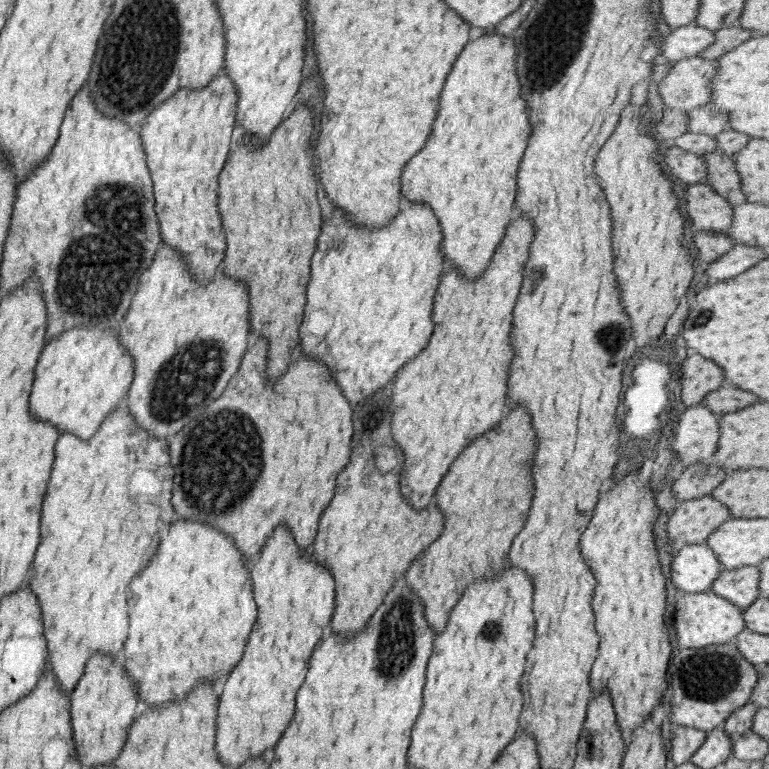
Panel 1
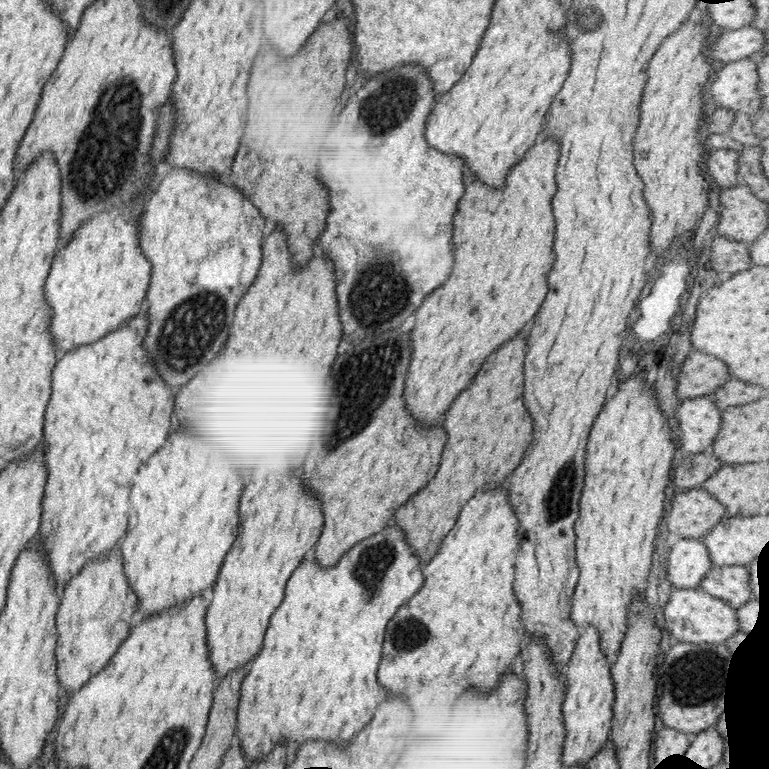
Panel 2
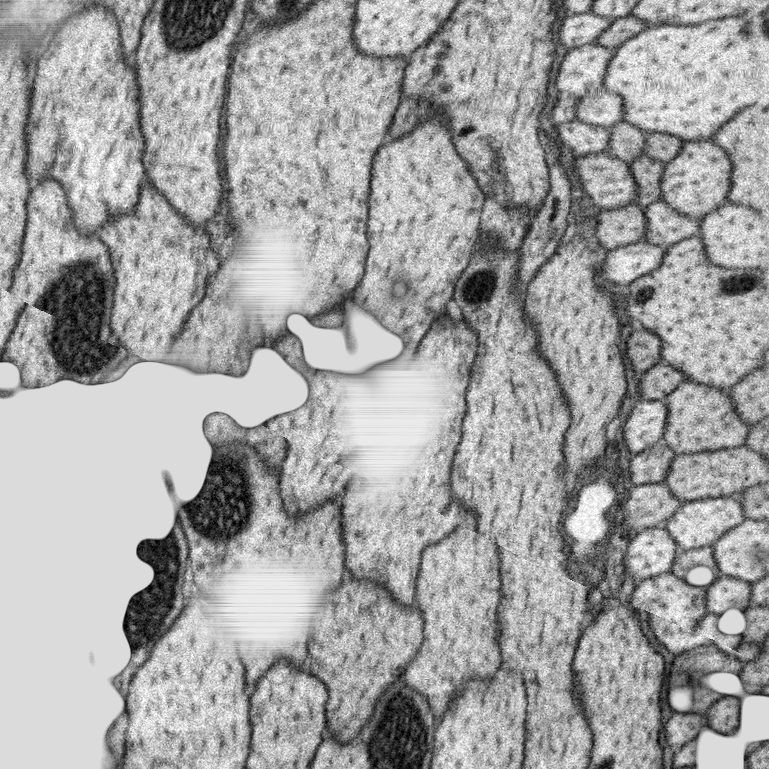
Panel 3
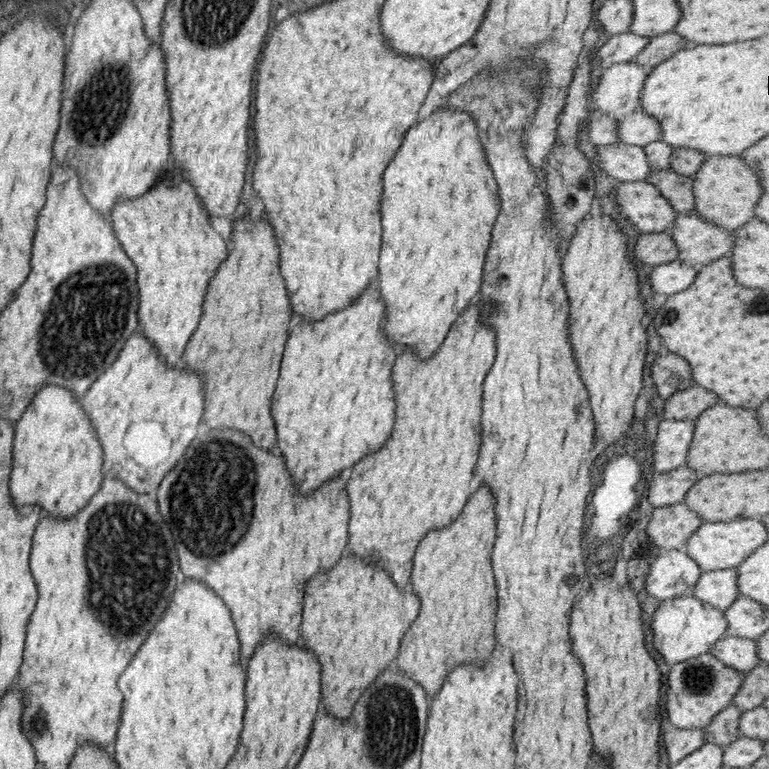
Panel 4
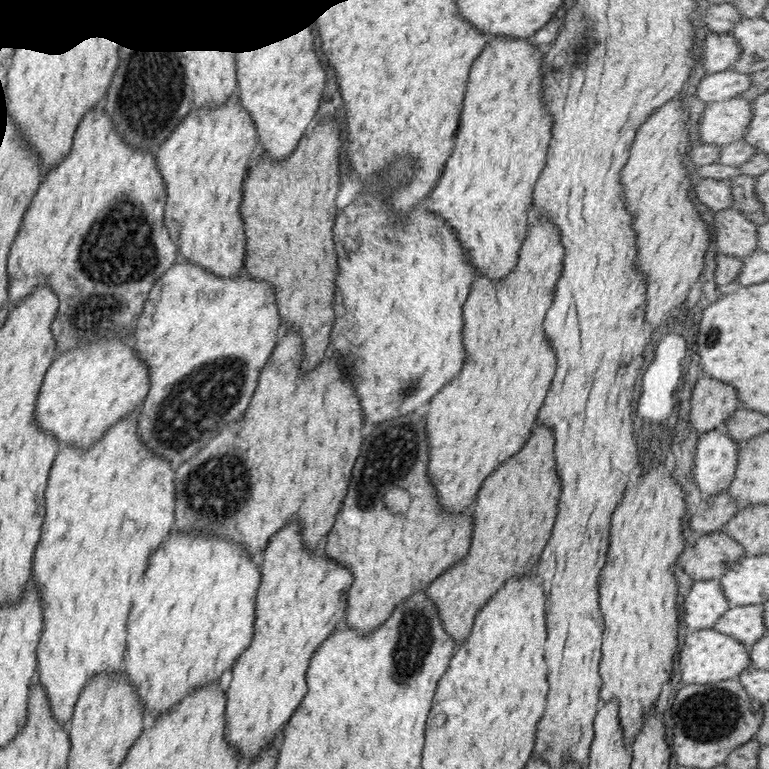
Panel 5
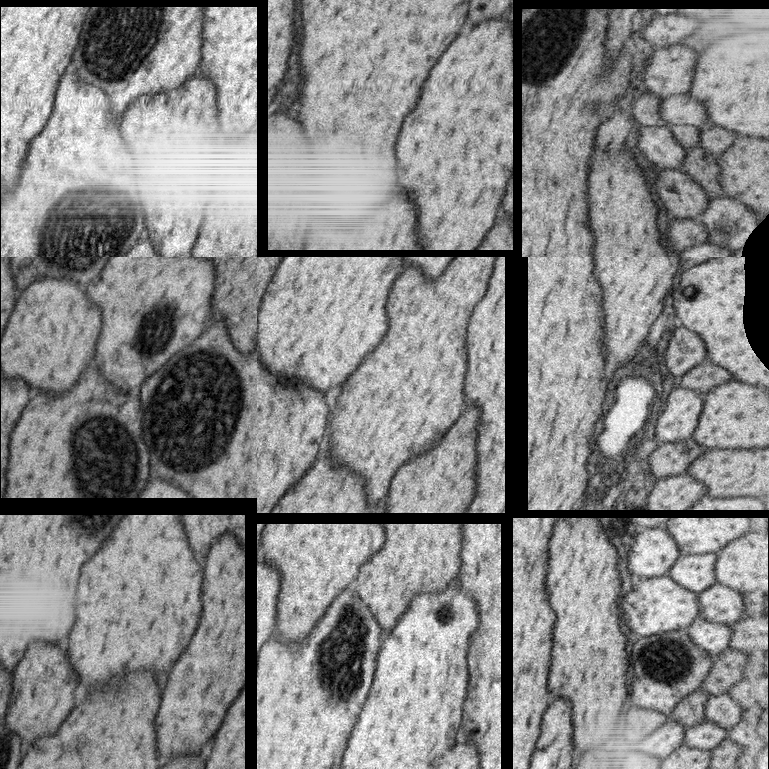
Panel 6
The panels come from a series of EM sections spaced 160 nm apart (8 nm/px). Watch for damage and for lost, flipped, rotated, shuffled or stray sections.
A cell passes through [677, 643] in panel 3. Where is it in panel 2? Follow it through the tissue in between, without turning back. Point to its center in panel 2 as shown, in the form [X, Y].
[693, 616]

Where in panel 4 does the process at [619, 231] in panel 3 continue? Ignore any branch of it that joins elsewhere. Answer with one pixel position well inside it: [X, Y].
[654, 250]

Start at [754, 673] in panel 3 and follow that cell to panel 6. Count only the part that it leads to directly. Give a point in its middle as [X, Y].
[727, 670]

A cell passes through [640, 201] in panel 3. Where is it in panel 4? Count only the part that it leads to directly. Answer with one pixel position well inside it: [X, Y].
[677, 190]

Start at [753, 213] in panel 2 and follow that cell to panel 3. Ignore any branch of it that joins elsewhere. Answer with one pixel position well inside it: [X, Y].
[606, 181]

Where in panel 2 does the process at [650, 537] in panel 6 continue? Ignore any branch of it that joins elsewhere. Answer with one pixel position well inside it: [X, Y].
[688, 562]

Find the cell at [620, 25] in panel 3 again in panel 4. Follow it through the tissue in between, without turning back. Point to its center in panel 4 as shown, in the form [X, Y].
[660, 47]

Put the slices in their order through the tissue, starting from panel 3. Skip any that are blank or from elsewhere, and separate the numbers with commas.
3, 4, 6, 1, 5, 2

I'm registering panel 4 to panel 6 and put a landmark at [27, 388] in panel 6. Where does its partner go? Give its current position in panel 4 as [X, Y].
[46, 483]

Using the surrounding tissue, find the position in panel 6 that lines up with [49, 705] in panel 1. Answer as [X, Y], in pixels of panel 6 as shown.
[1, 650]

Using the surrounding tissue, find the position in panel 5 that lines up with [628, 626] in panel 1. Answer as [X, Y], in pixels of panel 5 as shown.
[628, 669]

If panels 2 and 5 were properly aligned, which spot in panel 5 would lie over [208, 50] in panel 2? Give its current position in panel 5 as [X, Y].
[208, 131]

